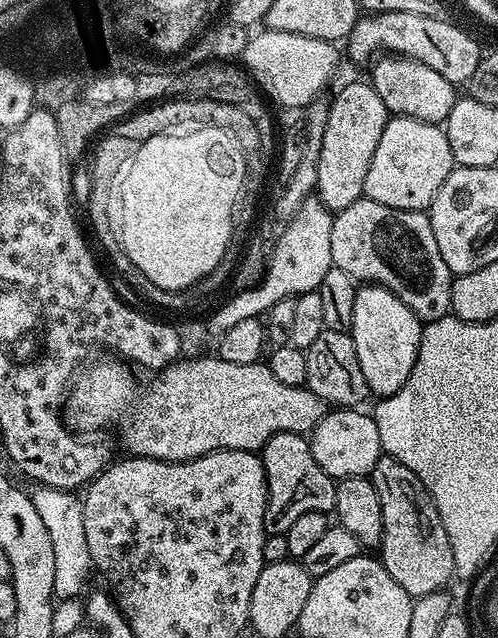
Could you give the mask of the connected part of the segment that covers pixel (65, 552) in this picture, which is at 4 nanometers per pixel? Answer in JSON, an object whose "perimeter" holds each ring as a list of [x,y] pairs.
{"perimeter":[[[36,487],[30,493],[33,506],[37,506],[37,514],[41,514],[41,522],[45,522],[45,530],[49,530],[49,538],[53,538],[53,558],[55,559],[55,600],[71,600],[87,584],[87,575],[92,575],[93,565],[89,554],[89,542],[85,542],[85,514],[82,499],[74,491],[57,488]]]}

